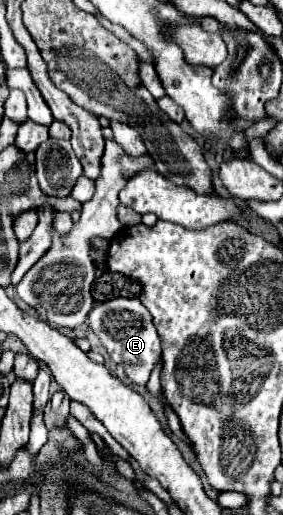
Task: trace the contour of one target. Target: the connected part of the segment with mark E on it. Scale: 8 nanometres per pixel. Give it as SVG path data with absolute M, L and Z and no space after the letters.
M111 299L97 301L87 317L89 327L95 331L107 353L119 363L133 383L145 385L155 361L161 357L161 341L153 327L151 313L141 305L139 299Z

